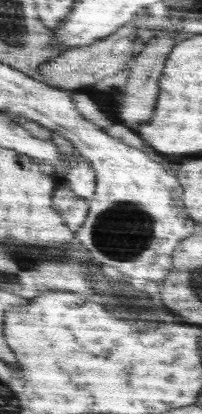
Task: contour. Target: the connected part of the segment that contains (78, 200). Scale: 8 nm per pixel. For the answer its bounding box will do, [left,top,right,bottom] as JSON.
[51,179,89,229]

